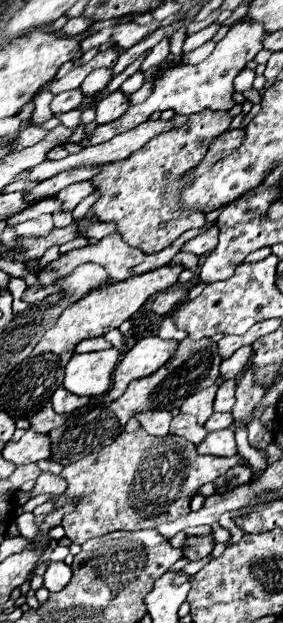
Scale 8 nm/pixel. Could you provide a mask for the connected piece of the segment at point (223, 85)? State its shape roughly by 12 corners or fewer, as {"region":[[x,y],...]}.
{"region":[[247,18],[202,63],[160,67],[150,97],[82,147],[148,121],[234,105],[232,81],[266,33]]}

